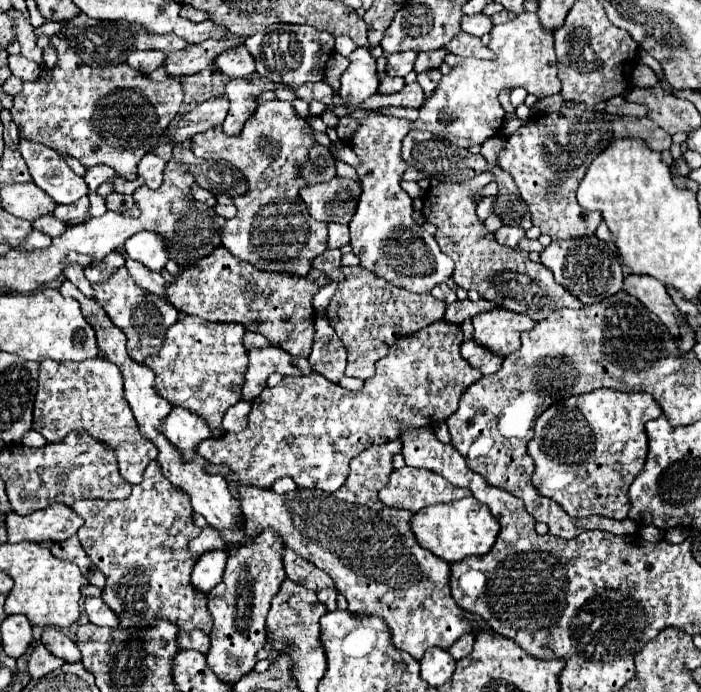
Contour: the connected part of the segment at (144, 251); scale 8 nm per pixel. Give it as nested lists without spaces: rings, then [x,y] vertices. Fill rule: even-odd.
[[[138,232],[132,238],[126,240],[126,254],[128,258],[148,266],[152,272],[162,272],[162,268],[168,262],[166,256],[166,246],[162,238],[154,232]]]

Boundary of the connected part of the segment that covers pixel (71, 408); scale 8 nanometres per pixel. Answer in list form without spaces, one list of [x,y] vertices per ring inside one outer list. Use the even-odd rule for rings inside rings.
[[[92,358],[86,362],[58,364],[54,360],[40,362],[38,392],[34,400],[34,430],[48,442],[60,442],[70,432],[92,434],[116,452],[120,474],[130,484],[142,480],[144,468],[156,458],[156,446],[138,432],[136,420],[128,402],[124,402],[124,382],[116,364],[106,358]]]

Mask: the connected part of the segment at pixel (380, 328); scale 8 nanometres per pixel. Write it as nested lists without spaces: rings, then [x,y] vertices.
[[[342,266],[340,270],[344,280],[338,282],[336,294],[326,308],[326,316],[348,348],[346,376],[368,380],[374,374],[374,364],[386,356],[388,348],[398,338],[416,334],[424,326],[444,318],[446,304],[436,300],[432,294],[412,294],[404,288],[396,288],[362,266]]]

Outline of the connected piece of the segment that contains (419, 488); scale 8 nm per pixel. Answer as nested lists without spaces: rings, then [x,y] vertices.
[[[410,466],[392,470],[388,484],[378,492],[380,502],[384,502],[386,506],[404,508],[412,514],[420,508],[440,502],[462,500],[466,496],[470,496],[468,488],[452,486],[446,478],[432,470]]]

